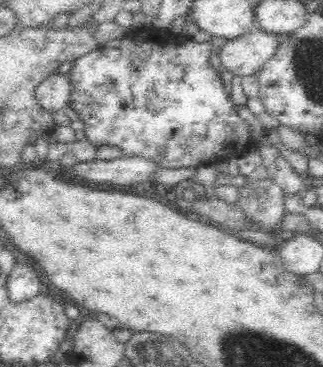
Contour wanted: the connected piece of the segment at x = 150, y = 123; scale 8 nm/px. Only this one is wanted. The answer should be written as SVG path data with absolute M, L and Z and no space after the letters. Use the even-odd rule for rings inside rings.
M178 31L177 39L169 41L145 41L145 39L136 39L131 34L122 41L113 45L101 46L87 55L83 55L74 62L69 75L73 86L69 107L77 111L80 119L84 121L84 133L86 138L94 145L114 145L123 149L127 157L141 157L147 161L153 162L159 168L191 168L203 164L215 164L215 161L221 159L227 160L231 157L239 157L244 151L254 147L253 136L251 135L251 125L237 113L231 99L230 92L227 91L220 77L220 69L214 69L211 66L211 55L213 55L213 44L197 43L187 35Z

